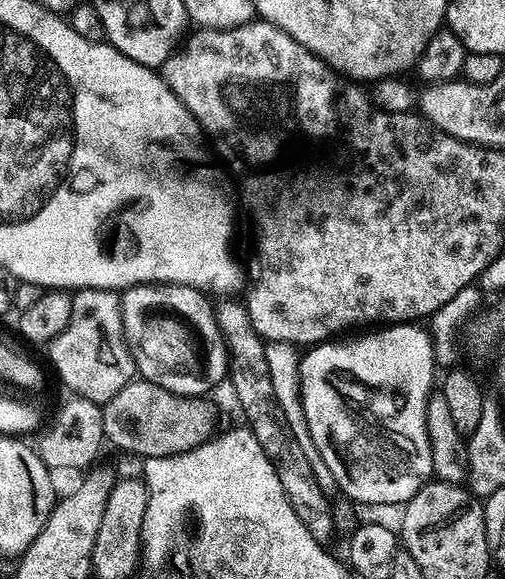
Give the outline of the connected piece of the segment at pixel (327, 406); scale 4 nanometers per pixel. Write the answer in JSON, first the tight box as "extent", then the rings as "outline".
{"extent":[299,321,435,505],"outline":[[[406,321],[396,325],[385,325],[380,329],[369,329],[366,335],[357,335],[354,339],[345,339],[342,343],[337,343],[338,341],[326,341],[323,343],[318,343],[316,345],[310,346],[309,351],[300,356],[300,386],[301,386],[301,401],[299,404],[299,411],[302,411],[305,414],[305,427],[309,430],[309,439],[308,442],[311,444],[311,447],[319,451],[319,460],[324,463],[325,468],[331,469],[331,474],[337,486],[339,488],[340,494],[350,495],[353,499],[358,499],[361,503],[398,503],[398,505],[404,505],[409,502],[411,497],[415,497],[415,493],[425,482],[432,480],[434,478],[433,473],[433,462],[431,461],[431,445],[429,444],[429,434],[427,433],[427,425],[425,424],[425,408],[429,406],[429,396],[435,387],[435,379],[433,383],[433,371],[435,372],[435,364],[433,357],[433,343],[430,337],[430,334],[426,331],[426,328],[421,325],[418,325],[413,321]]]}

